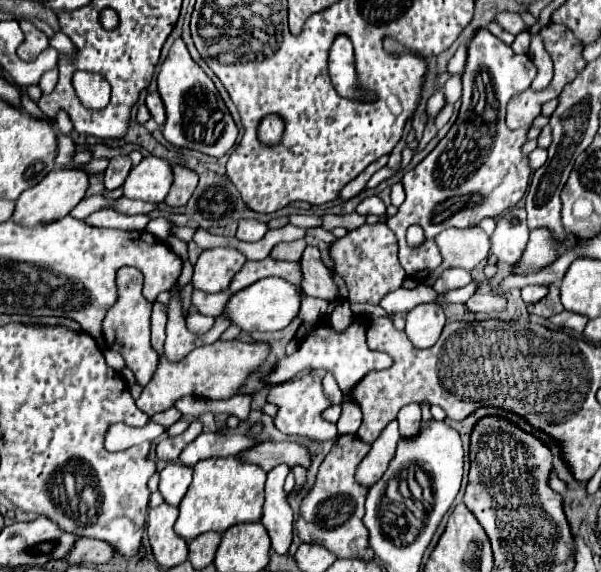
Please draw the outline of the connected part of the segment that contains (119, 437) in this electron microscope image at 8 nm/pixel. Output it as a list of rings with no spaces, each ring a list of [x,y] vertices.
[[[150,420],[144,428],[133,428],[123,423],[113,424],[105,435],[104,448],[108,452],[120,452],[142,442],[154,442],[164,432],[166,428],[154,420]]]

